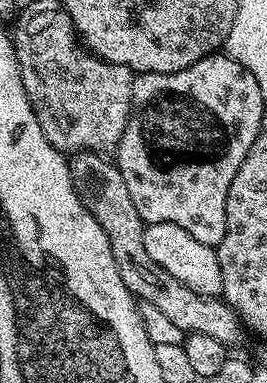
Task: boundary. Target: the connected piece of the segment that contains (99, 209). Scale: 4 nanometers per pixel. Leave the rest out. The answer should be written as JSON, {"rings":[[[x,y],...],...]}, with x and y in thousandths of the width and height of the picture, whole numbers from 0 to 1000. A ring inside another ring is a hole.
{"rings":[[[315,397],[281,405],[258,420],[262,462],[292,514],[360,580],[404,611],[404,632],[419,642],[419,674],[434,674],[434,695],[449,705],[449,726],[464,747],[528,789],[569,789],[648,849],[689,869],[779,872],[809,883],[809,893],[873,903],[906,888],[914,849],[891,815],[816,773],[753,773],[719,760],[689,736],[644,726],[614,695],[599,695],[539,653],[539,611],[547,587],[524,559],[509,559],[509,535],[479,507],[479,483],[464,478],[464,454],[449,454],[438,426],[423,415],[360,397]]]}

